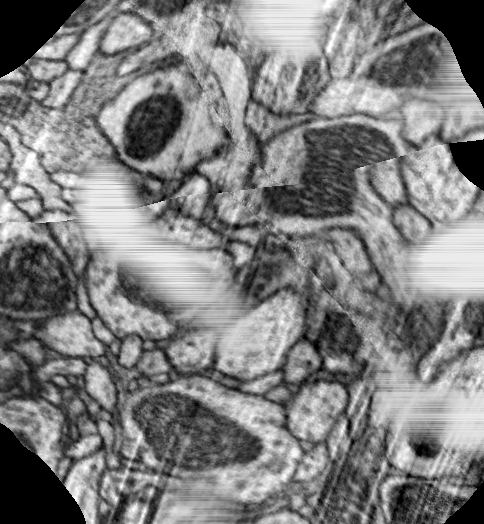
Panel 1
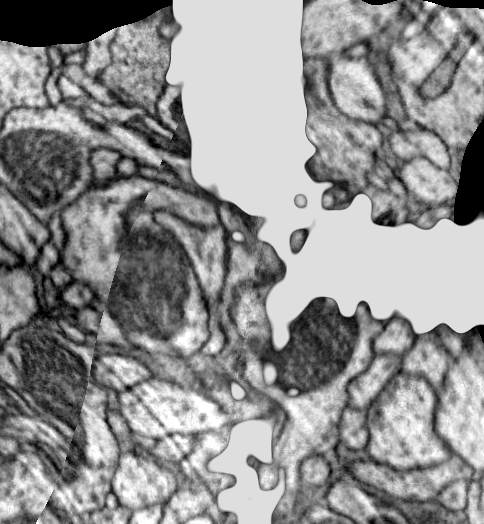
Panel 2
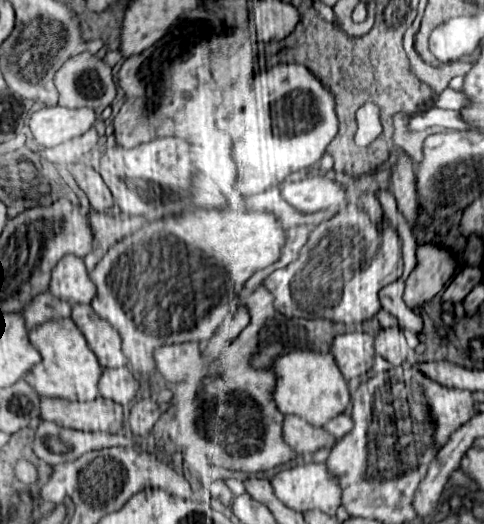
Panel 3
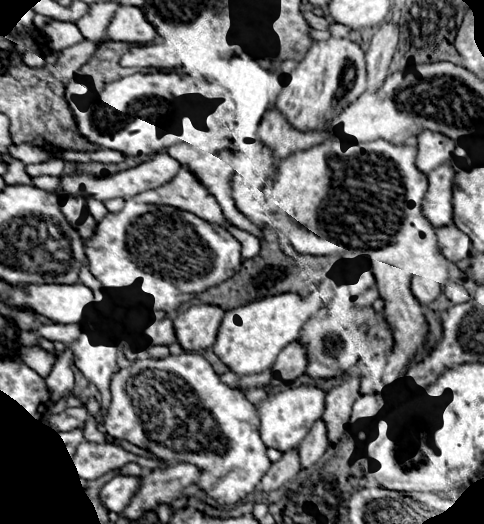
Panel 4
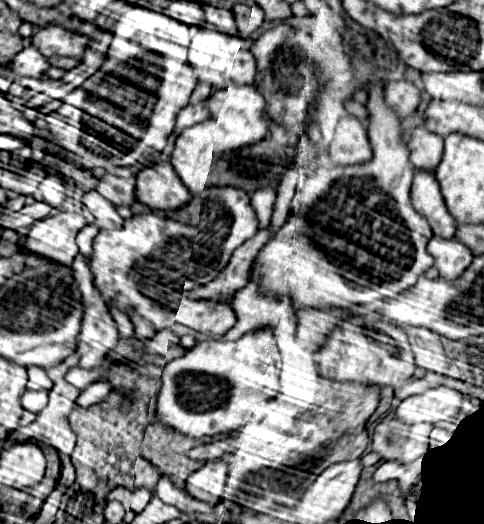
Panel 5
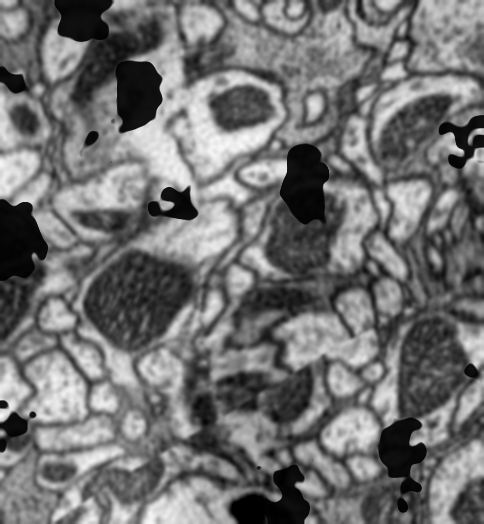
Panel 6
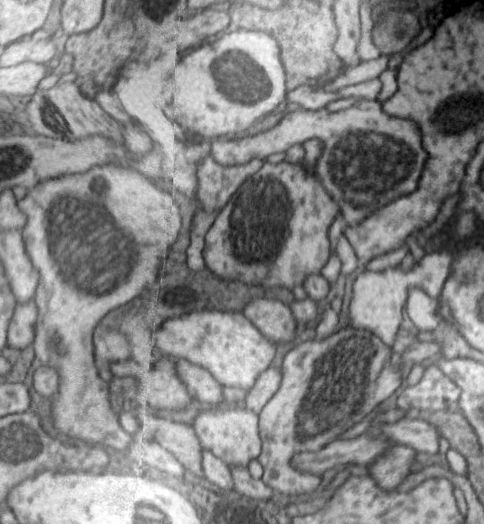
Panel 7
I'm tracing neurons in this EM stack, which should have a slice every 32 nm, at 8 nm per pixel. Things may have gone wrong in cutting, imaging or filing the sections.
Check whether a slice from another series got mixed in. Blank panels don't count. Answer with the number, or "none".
none

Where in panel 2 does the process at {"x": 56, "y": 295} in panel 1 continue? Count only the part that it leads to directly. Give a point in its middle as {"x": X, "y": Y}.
{"x": 37, "y": 150}

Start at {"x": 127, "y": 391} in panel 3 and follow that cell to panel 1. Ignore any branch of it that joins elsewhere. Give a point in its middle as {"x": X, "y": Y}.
{"x": 412, "y": 225}

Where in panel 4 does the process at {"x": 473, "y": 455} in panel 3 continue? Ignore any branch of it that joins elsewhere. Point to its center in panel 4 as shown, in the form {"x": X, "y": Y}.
{"x": 159, "y": 486}

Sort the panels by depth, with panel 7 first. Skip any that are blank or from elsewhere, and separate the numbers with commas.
7, 2, 4, 1, 5, 6, 3

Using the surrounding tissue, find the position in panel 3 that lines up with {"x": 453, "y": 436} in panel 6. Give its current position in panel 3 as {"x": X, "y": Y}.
{"x": 420, "y": 512}

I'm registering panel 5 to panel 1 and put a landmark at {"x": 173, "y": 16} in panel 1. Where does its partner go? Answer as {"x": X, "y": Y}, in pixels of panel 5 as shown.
{"x": 250, "y": 465}

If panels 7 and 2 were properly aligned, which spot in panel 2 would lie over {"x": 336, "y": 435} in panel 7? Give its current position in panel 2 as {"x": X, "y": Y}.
{"x": 52, "y": 418}

